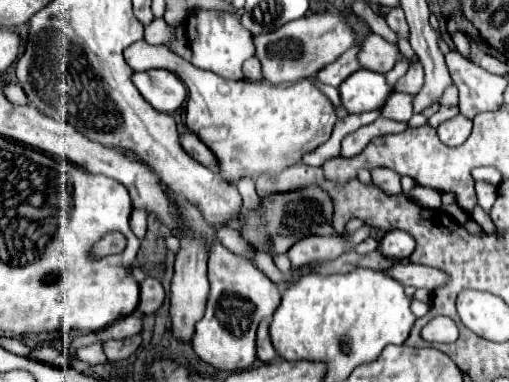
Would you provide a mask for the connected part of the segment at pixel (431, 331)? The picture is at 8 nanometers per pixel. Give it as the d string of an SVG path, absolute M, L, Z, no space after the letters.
M435 317L421 329L421 337L425 341L449 343L457 339L457 325L449 317Z

